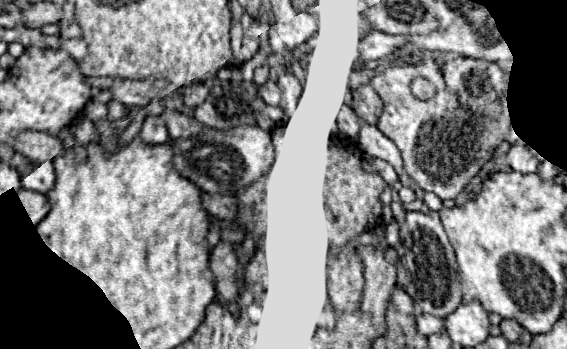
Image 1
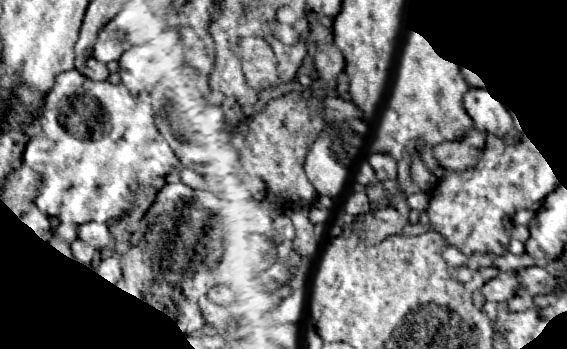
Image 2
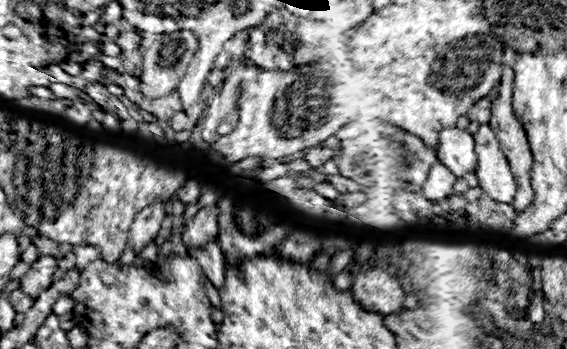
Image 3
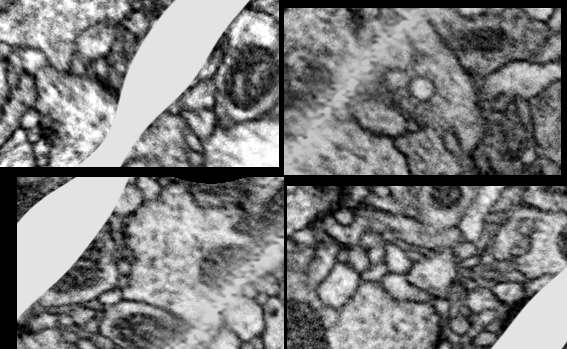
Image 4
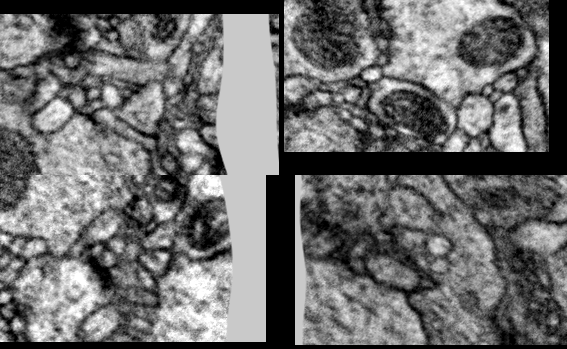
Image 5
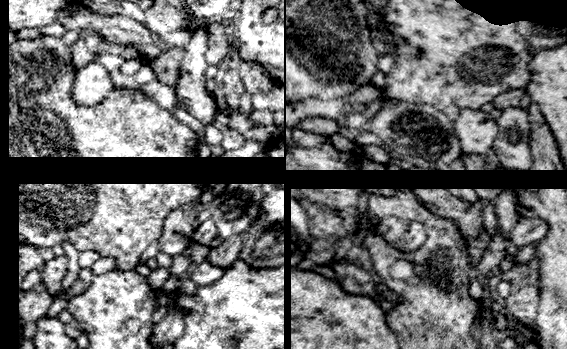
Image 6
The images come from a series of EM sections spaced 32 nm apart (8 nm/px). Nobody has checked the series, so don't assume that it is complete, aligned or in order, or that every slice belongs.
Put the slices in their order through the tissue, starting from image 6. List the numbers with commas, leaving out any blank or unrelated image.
6, 2, 1, 5, 4, 3

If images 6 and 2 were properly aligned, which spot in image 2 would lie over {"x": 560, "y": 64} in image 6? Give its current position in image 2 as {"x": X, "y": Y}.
{"x": 32, "y": 67}

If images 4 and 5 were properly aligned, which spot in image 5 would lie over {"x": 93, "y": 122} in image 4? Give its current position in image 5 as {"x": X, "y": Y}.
{"x": 72, "y": 297}

